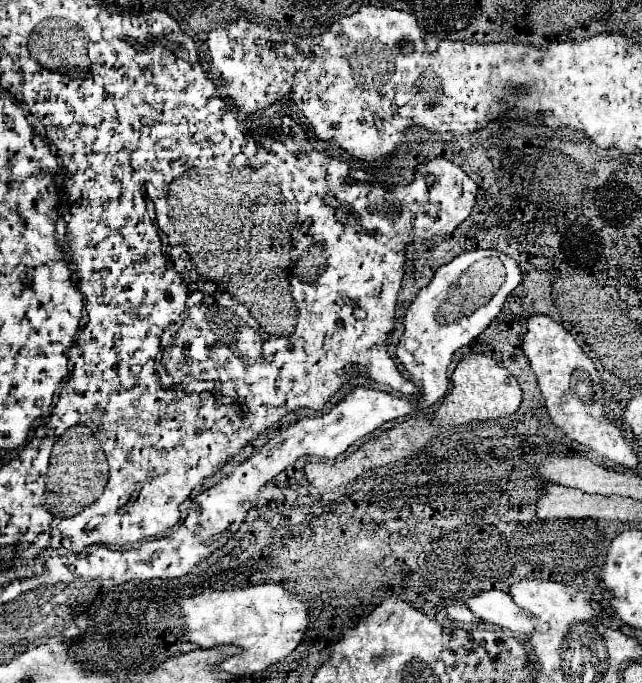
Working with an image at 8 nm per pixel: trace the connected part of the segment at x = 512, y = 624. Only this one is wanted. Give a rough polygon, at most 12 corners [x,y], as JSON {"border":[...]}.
{"border":[[502,590],[466,600],[478,620],[524,636],[536,630],[530,612]]}

